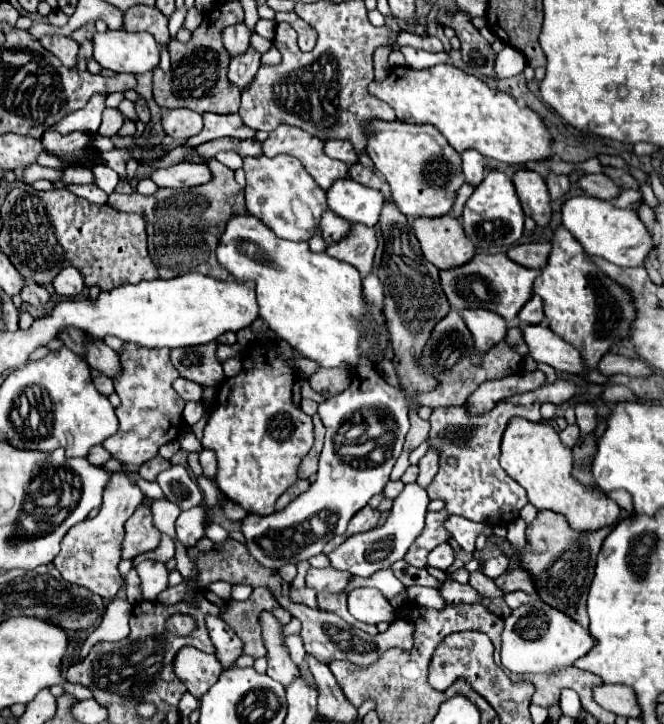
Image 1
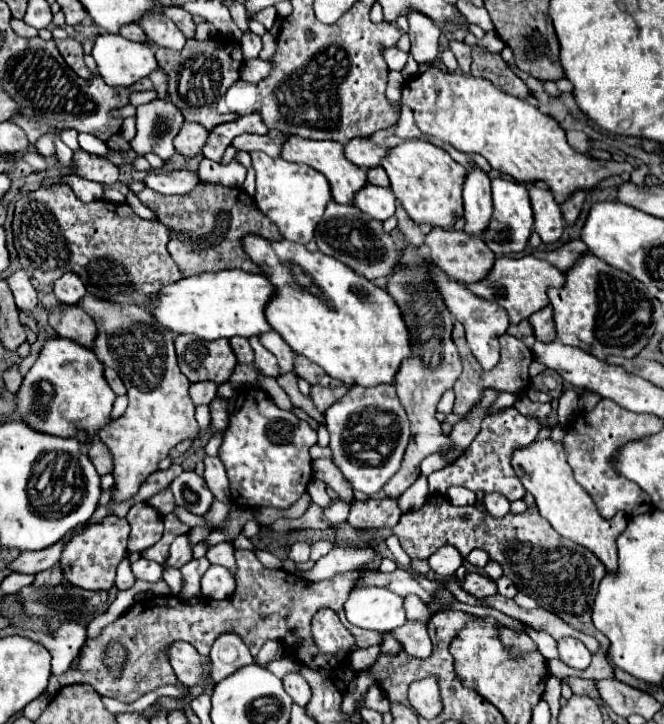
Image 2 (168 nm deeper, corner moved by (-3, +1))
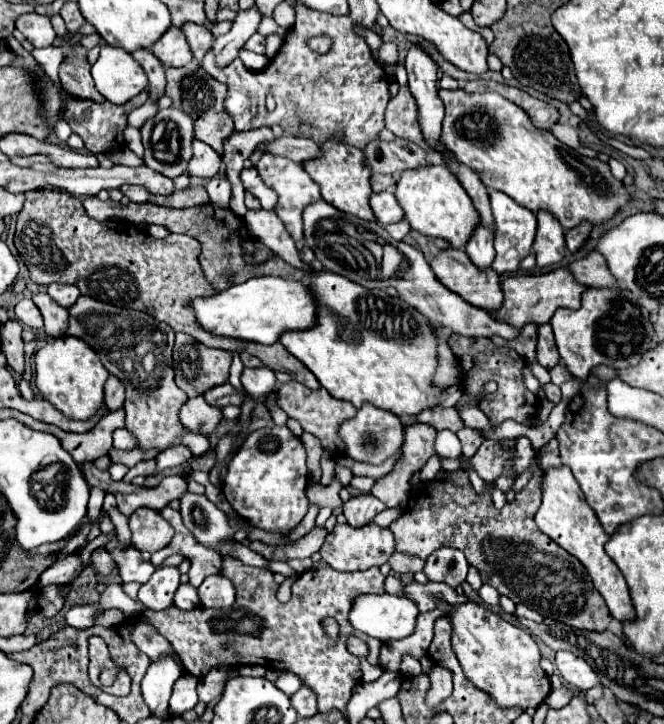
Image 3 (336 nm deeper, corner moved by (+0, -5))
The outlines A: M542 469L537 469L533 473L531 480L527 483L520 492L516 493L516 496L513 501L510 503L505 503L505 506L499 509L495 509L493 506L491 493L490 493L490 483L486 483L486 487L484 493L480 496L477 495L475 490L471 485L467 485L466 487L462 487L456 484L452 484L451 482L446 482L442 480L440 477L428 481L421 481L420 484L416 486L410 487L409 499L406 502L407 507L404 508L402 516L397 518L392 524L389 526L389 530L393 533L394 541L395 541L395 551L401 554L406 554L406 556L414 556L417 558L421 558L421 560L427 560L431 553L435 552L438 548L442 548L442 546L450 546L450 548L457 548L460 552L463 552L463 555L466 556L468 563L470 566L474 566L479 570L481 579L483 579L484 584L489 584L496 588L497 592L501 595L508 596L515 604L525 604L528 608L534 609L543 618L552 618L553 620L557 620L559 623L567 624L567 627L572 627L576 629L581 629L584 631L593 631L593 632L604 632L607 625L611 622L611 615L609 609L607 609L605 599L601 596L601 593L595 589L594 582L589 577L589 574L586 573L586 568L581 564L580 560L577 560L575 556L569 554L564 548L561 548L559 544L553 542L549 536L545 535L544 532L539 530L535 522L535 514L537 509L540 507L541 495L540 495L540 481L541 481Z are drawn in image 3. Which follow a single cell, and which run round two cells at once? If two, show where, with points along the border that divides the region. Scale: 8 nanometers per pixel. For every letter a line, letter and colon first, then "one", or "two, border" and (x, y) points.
A: one

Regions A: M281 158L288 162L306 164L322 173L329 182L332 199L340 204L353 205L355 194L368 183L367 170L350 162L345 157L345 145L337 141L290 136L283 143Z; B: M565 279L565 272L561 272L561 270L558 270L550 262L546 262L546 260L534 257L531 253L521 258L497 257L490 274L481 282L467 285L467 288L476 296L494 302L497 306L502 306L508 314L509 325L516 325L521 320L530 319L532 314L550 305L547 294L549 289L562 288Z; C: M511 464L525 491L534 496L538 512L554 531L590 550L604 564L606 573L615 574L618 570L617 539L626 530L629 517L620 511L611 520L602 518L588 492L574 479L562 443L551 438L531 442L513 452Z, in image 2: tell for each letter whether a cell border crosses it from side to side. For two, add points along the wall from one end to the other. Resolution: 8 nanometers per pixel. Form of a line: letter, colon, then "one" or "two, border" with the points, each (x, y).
A: one
B: one
C: one

